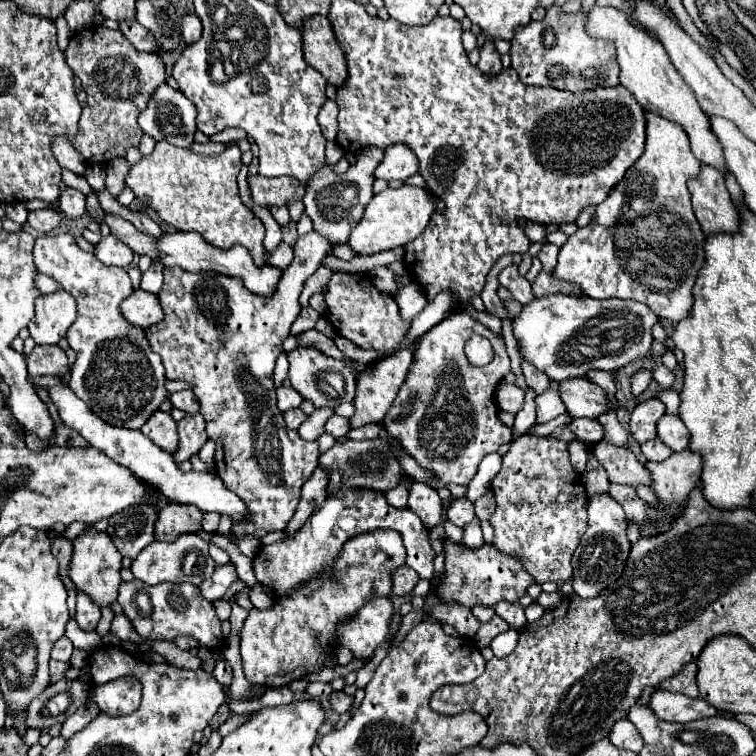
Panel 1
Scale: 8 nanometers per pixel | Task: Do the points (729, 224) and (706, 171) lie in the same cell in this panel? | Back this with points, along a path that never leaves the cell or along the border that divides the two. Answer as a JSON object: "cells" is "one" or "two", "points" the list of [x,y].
{"cells":"one","points":[[715,191]]}

